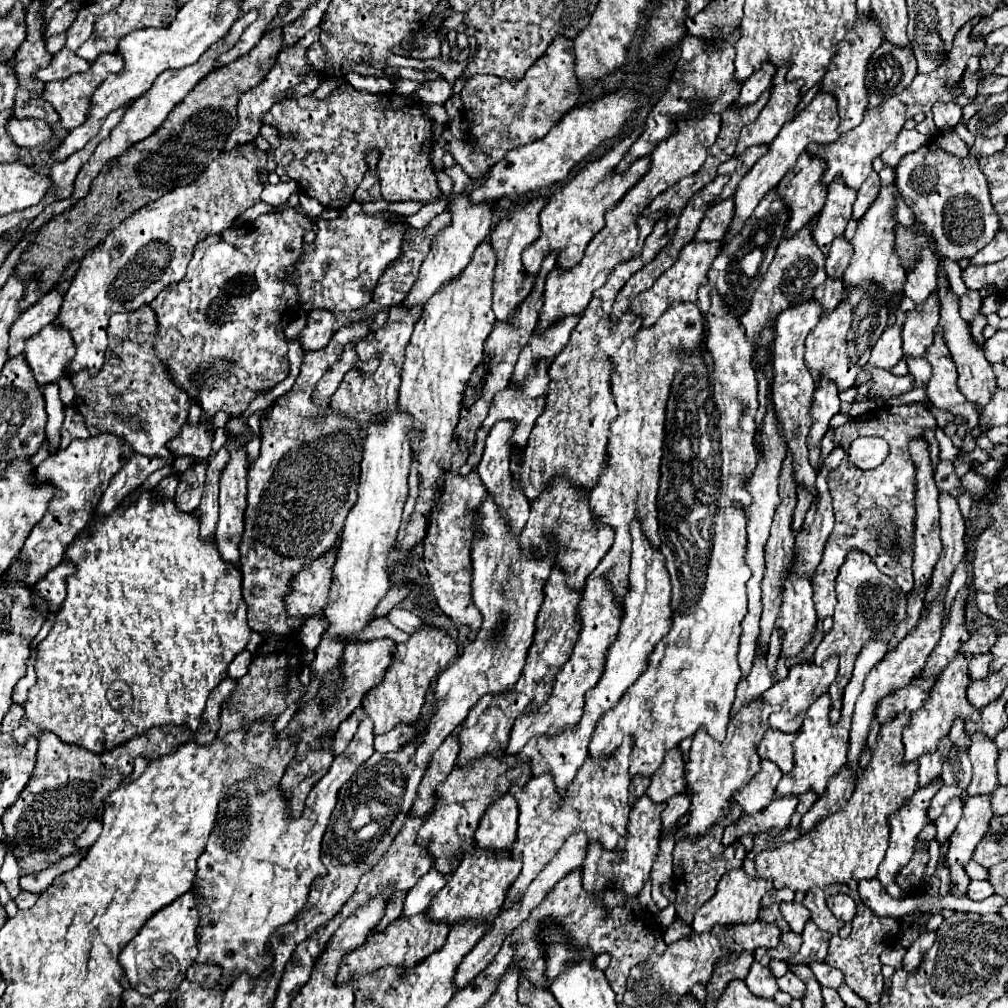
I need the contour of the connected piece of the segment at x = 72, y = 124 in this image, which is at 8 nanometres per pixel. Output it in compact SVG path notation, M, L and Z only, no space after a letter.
M99 55L99 59L95 59L85 73L75 73L75 75L71 75L71 77L65 79L65 81L45 83L43 99L47 99L47 103L51 103L53 109L59 113L59 123L61 123L61 127L65 127L67 131L69 131L69 129L75 129L75 127L79 127L79 125L83 123L83 119L87 117L89 99L91 99L93 91L103 83L103 79L105 79L109 73L119 73L121 69L123 69L123 59L121 59L119 55Z

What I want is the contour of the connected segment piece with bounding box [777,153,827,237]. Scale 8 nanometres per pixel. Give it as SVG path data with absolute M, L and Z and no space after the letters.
M803 153L799 157L799 163L795 163L791 171L787 171L783 183L779 183L777 191L791 213L785 237L791 237L797 229L807 225L809 219L823 209L827 195L827 187L819 183L823 171L823 159L815 159L815 155Z

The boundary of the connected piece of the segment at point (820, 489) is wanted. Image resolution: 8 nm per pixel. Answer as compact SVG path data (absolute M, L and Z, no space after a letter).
M835 447L833 453L825 459L823 471L817 473L817 495L819 501L807 511L807 519L801 527L801 531L795 535L795 569L799 573L813 575L815 567L821 561L823 543L827 541L827 535L833 531L833 507L831 507L831 495L827 487L827 475L829 471L837 469L841 461L845 459L845 451L841 447Z

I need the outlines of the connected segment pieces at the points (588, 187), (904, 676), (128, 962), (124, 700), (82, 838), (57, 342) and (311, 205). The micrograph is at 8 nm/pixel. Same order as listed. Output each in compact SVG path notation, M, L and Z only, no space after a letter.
M635 127L631 131L631 135L617 141L599 159L589 161L581 171L577 171L575 177L569 179L567 185L563 185L549 199L549 203L541 211L541 235L535 243L531 243L523 251L523 265L525 265L527 275L537 275L541 261L555 249L559 251L559 257L557 257L559 267L573 267L575 263L581 261L587 243L605 227L605 213L611 211L623 199L623 195L651 169L651 159L649 159L649 155L645 155L645 157L639 157L637 161L633 161L627 171L615 173L615 167L619 165L623 155L629 151L633 141L641 135L641 131L643 131L643 127Z
M939 595L939 599L933 605L927 605L927 609L921 611L917 625L905 635L905 639L893 649L889 651L867 675L865 683L863 683L863 691L855 703L855 713L853 713L853 725L851 725L851 747L849 747L849 763L851 767L857 771L857 775L861 775L861 767L859 767L859 755L865 747L867 741L867 731L869 731L869 723L875 715L875 709L881 701L883 695L901 689L905 685L909 685L917 675L921 675L929 653L933 651L933 647L937 645L939 637L941 637L941 623L943 623L943 609L945 609L945 595Z
M193 891L181 895L171 905L155 913L137 933L137 937L131 939L119 953L119 965L123 967L131 989L139 991L141 995L153 995L157 991L173 991L179 987L179 983L185 979L185 969L197 957L197 953L187 953L189 949L197 947L197 927L199 913Z
M145 491L135 501L131 501L125 509L121 509L121 505L119 505L109 515L95 517L89 523L89 529L81 531L75 537L75 541L65 547L65 559L71 561L77 567L77 571L65 579L67 599L65 599L61 611L57 613L49 635L37 647L37 663L35 663L37 681L27 693L27 701L23 705L25 717L21 719L21 725L15 729L13 737L19 743L25 743L27 737L37 735L43 729L49 729L57 737L61 737L63 743L79 745L91 753L103 753L103 751L109 751L109 749L125 743L127 739L145 735L147 729L151 729L155 725L175 723L175 725L187 725L191 731L195 731L201 721L201 713L205 709L205 701L207 701L209 693L227 677L229 663L249 643L251 627L247 625L247 605L243 603L243 595L241 595L239 567L221 559L213 539L207 539L207 541L199 539L199 517L197 515L179 511L175 501L167 499L167 497L153 501L149 491Z
M93 819L93 821L90 821L85 831L75 841L77 848L89 848L98 839L101 831L101 821L98 819Z
M53 323L43 327L35 337L27 339L23 349L23 357L41 387L61 379L73 355L75 345L71 343L69 331Z
M299 193L299 205L301 205L309 215L319 215L319 211L321 211L319 203L317 203L315 199L311 199L311 197L307 197L305 193Z

